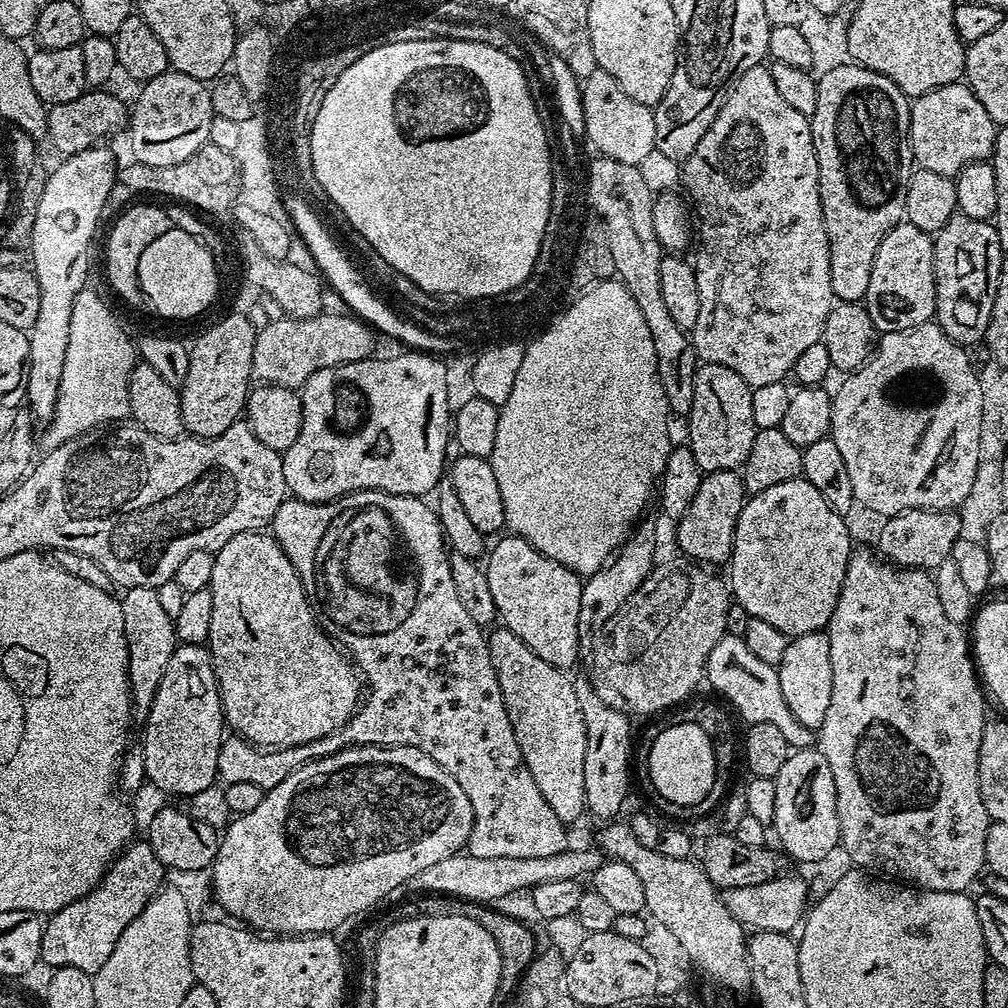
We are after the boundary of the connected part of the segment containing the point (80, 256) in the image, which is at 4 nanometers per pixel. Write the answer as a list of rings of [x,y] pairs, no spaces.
[[[108,146],[87,148],[78,154],[67,157],[52,173],[47,173],[47,180],[38,204],[37,218],[34,220],[34,232],[30,245],[30,268],[40,283],[40,306],[38,318],[28,332],[30,358],[28,359],[28,395],[27,407],[37,421],[47,422],[52,419],[58,398],[58,386],[62,378],[62,366],[66,366],[66,346],[70,346],[70,314],[74,298],[89,283],[88,267],[92,264],[92,239],[96,236],[96,227],[100,224],[100,215],[112,196],[112,187],[118,184],[118,163],[116,156]]]

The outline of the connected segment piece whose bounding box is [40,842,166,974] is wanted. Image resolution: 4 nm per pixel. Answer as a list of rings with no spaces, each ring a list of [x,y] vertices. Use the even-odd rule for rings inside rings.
[[[129,843],[128,847],[109,864],[108,871],[104,873],[104,877],[94,890],[47,917],[42,934],[40,960],[48,963],[49,969],[73,968],[89,974],[102,970],[122,930],[130,926],[136,913],[142,911],[160,891],[165,883],[166,869],[158,862],[149,844],[136,843]]]

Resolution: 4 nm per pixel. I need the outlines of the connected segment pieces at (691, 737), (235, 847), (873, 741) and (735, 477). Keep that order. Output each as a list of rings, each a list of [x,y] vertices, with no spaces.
[[[679,723],[659,729],[650,746],[647,774],[653,780],[655,790],[658,790],[662,797],[688,810],[710,794],[715,782],[716,755],[702,726]]]
[[[354,744],[351,748],[343,748],[329,756],[311,760],[303,764],[290,778],[278,782],[278,786],[265,791],[262,802],[250,814],[235,817],[223,829],[220,836],[218,854],[214,858],[210,875],[212,888],[216,891],[216,900],[229,912],[229,917],[243,922],[253,930],[264,934],[279,934],[281,936],[306,936],[309,934],[332,934],[347,922],[351,916],[364,912],[375,906],[379,900],[384,900],[395,888],[404,888],[414,874],[422,874],[426,866],[434,866],[434,862],[442,862],[442,858],[455,856],[467,845],[472,829],[472,807],[470,798],[462,791],[462,786],[434,762],[422,750],[410,746],[390,746],[384,748],[381,744]]]
[[[857,547],[848,559],[846,578],[826,629],[830,638],[830,670],[834,674],[834,686],[830,690],[826,722],[822,722],[818,729],[818,747],[826,762],[830,762],[830,774],[834,774],[840,843],[857,869],[871,870],[876,874],[896,872],[897,881],[929,892],[968,892],[979,878],[980,871],[983,873],[986,868],[986,830],[990,821],[986,806],[982,806],[978,782],[978,754],[982,750],[982,730],[986,723],[986,692],[978,679],[969,637],[961,625],[946,618],[932,576],[923,568],[901,568],[890,564],[869,548]]]
[[[739,471],[707,473],[700,481],[698,494],[694,494],[694,502],[690,502],[686,514],[682,514],[675,525],[676,544],[684,551],[681,553],[705,566],[727,565],[732,558],[734,530],[745,499],[744,481]]]

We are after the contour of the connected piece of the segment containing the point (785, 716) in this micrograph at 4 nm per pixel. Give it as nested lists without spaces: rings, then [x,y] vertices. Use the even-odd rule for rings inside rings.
[[[726,634],[718,642],[718,646],[710,650],[706,680],[707,683],[712,683],[714,691],[721,692],[729,700],[727,703],[734,712],[736,707],[735,715],[740,715],[745,725],[770,722],[770,726],[778,726],[778,730],[782,730],[789,749],[813,747],[813,729],[802,726],[802,722],[790,712],[790,706],[786,706],[782,698],[782,682],[778,682],[776,668],[750,654],[750,646],[746,646],[743,638]]]

